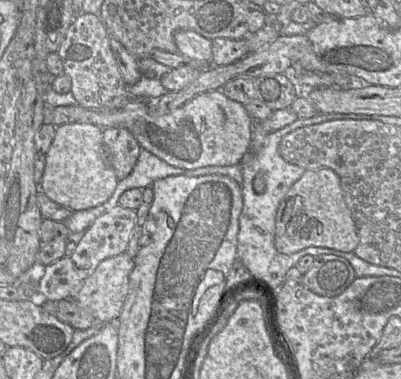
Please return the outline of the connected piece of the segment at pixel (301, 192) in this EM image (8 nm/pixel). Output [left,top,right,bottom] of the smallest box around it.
[276,168,358,254]

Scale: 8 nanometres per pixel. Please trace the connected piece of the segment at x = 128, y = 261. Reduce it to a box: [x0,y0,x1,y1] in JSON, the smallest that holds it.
[73,252,134,322]

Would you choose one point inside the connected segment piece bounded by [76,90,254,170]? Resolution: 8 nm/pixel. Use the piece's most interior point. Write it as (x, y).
(211, 129)

